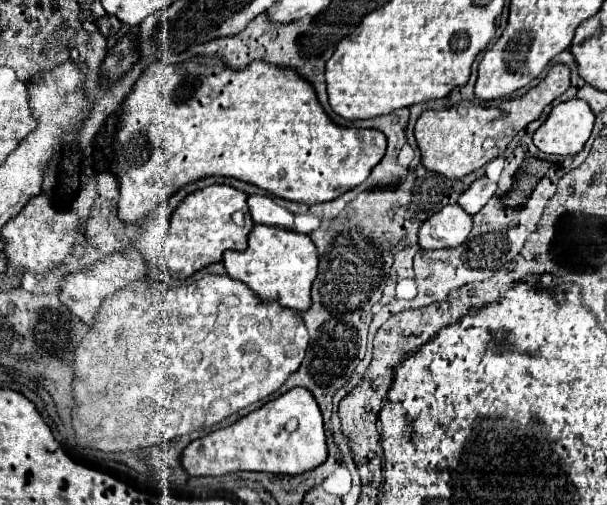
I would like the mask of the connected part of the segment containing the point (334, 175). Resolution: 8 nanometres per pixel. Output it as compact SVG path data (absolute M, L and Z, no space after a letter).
M194 55L192 59L178 63L178 65L166 65L162 61L152 63L144 69L142 77L136 81L132 87L130 95L126 97L124 105L124 127L118 133L118 149L116 149L116 179L120 183L120 199L118 199L118 215L122 221L136 223L142 221L156 205L162 205L172 193L176 193L180 187L186 183L198 181L206 175L224 175L224 177L234 177L246 183L252 183L276 197L296 201L296 203L324 203L340 197L344 191L360 185L366 181L370 175L372 167L378 165L378 161L384 157L386 151L386 135L378 129L344 129L330 121L330 117L324 113L314 87L304 79L294 73L294 69L278 69L278 65L266 65L266 61L254 61L254 65L248 65L244 71L234 71L234 69L216 69L222 65L214 65L214 61L208 61L206 57Z

